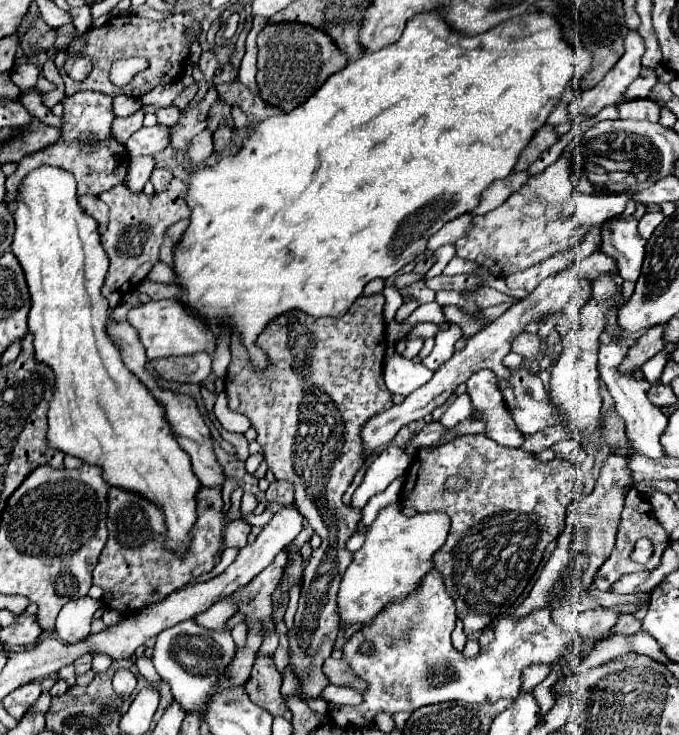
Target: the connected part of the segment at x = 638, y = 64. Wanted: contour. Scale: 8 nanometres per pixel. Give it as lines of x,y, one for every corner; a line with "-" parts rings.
630,31
626,35
626,53
622,55
620,63
592,89
586,89
576,95
570,103
570,117
578,129
582,121
596,115
606,105
622,103
628,85
640,77
642,71
642,55
646,51
644,39
638,31

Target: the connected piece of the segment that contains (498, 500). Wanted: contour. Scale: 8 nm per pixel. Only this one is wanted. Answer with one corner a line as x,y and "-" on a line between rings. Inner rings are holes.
458,435
450,443
418,449
418,457
406,473
400,503
404,507
414,507
418,513
440,511
452,519
448,539
434,555
434,567
442,573
446,591
456,603
456,615
462,619
464,633
470,637
512,609
540,565
546,545
564,529
568,505
582,495
584,473
568,459
552,459
542,463
534,453
500,447
486,435
-
448,475
464,475
468,485
460,491
449,491
444,487
444,479

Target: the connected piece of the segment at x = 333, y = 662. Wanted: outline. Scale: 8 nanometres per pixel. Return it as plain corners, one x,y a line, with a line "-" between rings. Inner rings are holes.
326,659
324,661
324,667
322,667
324,675
328,677
330,683
334,685
348,685
348,687
354,687
358,691
364,691
364,683
360,683
360,679
356,679
352,675
352,671
348,671
348,665
340,659

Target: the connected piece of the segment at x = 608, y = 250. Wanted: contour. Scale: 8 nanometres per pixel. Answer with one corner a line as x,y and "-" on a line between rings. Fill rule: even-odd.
612,219
602,225
600,251
612,257
622,279
636,281
644,261
646,241
638,233
638,219

